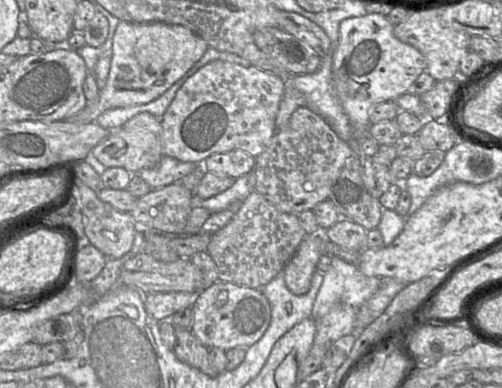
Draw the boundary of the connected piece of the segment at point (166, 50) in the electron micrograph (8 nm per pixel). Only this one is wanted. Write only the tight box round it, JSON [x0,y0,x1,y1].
[66,21,208,124]

